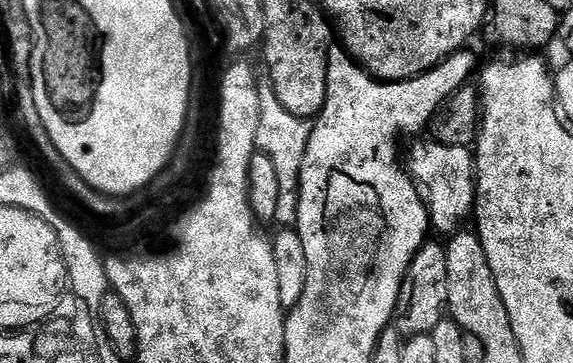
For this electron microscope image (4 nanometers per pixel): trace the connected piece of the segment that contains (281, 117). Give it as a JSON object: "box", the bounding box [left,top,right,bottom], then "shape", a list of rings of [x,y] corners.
{"box":[256,81,312,228],"shape":[[[264,81],[259,84],[256,149],[259,154],[270,157],[270,161],[274,161],[274,169],[278,169],[278,209],[275,222],[281,228],[295,228],[296,225],[302,161],[306,157],[306,145],[310,141],[311,132],[312,123],[309,120],[294,117],[294,113],[286,113],[286,109],[282,109],[282,101],[278,101],[271,83]]]}

